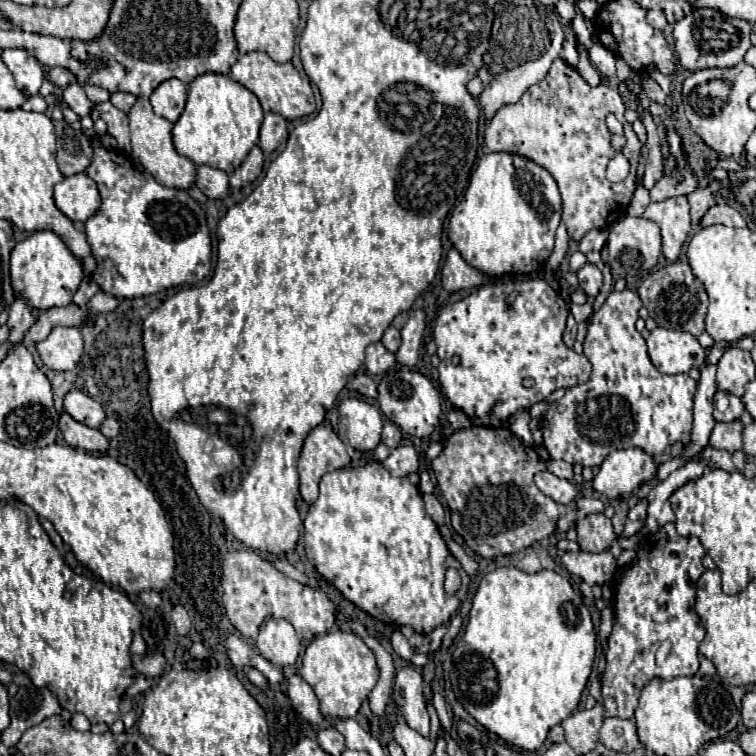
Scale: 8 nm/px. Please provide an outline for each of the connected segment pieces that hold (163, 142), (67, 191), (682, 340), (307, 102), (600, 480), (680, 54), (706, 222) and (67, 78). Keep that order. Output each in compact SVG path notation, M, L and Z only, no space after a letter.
M139 97L137 103L131 107L129 111L129 125L131 125L131 147L133 147L133 155L141 161L141 165L155 177L157 183L165 185L165 187L173 187L173 189L185 189L189 191L195 185L195 163L183 155L179 155L173 147L171 141L171 129L173 123L157 117L151 109L149 97Z
M73 175L55 187L55 203L71 221L87 221L101 205L97 183L85 175Z
M655 327L647 339L647 347L653 365L665 375L689 373L691 367L699 369L707 357L697 337L685 331Z
M245 53L241 55L235 65L231 67L231 79L247 87L261 103L263 111L273 111L283 115L285 119L293 121L305 115L311 115L315 111L315 97L311 87L303 83L299 71L293 67L293 63L275 63L265 53Z
M627 449L611 453L599 473L593 479L593 491L603 495L605 499L621 499L629 497L645 479L651 479L657 471L653 457L645 451Z
M711 9L691 11L679 23L675 23L673 29L675 53L679 65L687 71L701 71L709 67L719 67L719 69L735 67L737 63L743 61L747 49L751 47L749 35L751 35L751 25L747 21L729 19L725 15L719 15L719 11L711 11Z
M713 205L701 219L701 227L709 227L717 223L729 227L745 227L745 219L741 217L741 213L729 205Z
M51 67L49 73L47 73L47 79L49 79L53 85L59 85L59 87L67 87L67 85L73 81L71 73L69 73L67 69L63 69L63 67Z

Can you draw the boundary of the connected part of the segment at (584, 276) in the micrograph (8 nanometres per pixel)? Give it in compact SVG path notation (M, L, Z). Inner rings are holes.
M587 263L585 267L581 267L577 271L577 277L579 277L579 287L587 295L591 295L591 297L597 297L599 295L601 287L603 287L603 275L601 275L601 271L595 265Z

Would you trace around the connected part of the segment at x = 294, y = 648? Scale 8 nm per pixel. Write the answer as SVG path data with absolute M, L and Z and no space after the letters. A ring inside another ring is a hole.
M269 617L261 623L255 645L259 653L277 667L295 665L301 649L301 641L289 621Z

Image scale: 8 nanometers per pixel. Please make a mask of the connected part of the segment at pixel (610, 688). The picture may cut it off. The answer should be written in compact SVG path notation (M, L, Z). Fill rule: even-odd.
M667 523L653 535L655 545L641 547L637 551L635 565L629 565L621 571L621 577L615 583L615 623L609 635L609 651L607 651L607 667L603 675L603 707L605 717L623 717L633 719L639 691L655 677L659 679L675 679L681 675L697 675L699 669L699 653L697 647L705 637L703 625L695 613L695 589L697 579L703 575L705 567L701 559L705 557L705 549L697 537L681 537L675 531L673 523Z

